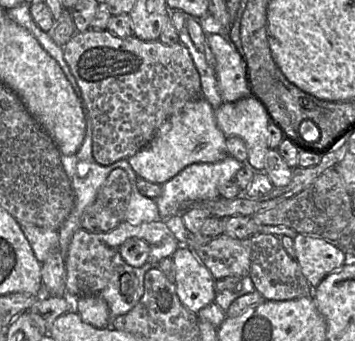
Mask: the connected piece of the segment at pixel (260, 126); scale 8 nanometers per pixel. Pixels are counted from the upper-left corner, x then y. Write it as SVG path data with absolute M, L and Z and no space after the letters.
M253 95L225 102L215 110L215 119L225 136L236 136L244 141L247 162L257 171L263 171L271 121L263 103Z

